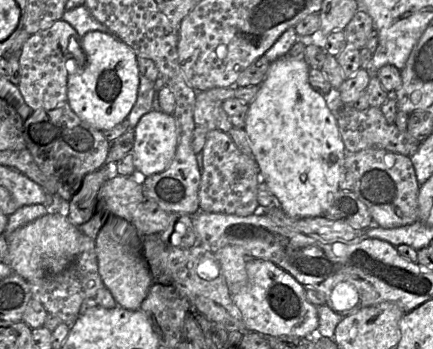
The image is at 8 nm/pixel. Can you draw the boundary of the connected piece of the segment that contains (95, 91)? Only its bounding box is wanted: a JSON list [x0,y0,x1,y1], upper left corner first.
[67,31,139,131]

